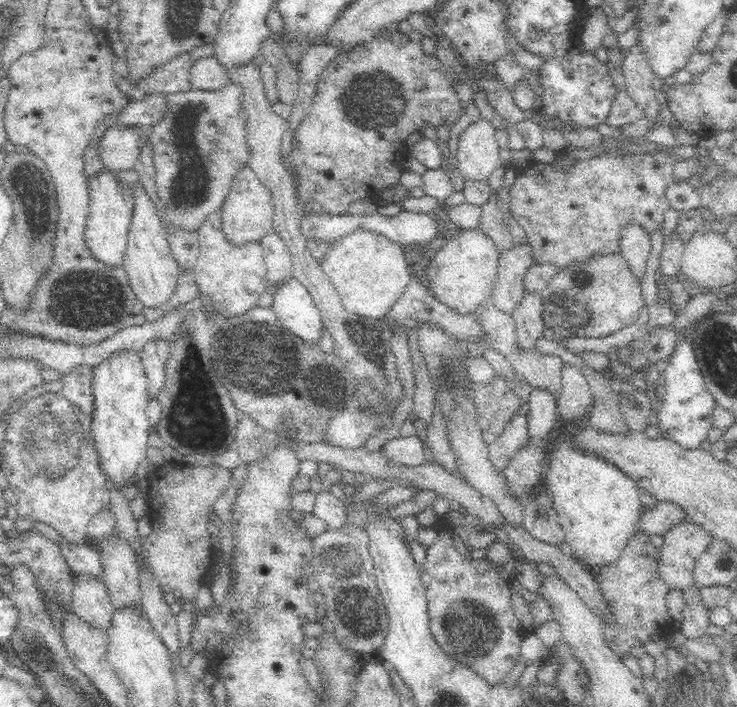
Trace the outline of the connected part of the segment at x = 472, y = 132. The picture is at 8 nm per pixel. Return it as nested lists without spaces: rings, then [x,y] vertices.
[[[482,119],[472,123],[459,136],[456,150],[457,186],[459,182],[488,182],[492,172],[498,168],[499,146],[494,138],[495,127]]]

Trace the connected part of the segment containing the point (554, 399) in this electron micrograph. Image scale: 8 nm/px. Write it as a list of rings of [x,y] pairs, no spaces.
[[[531,387],[530,412],[527,415],[530,423],[529,438],[544,438],[550,428],[559,424],[558,398],[561,396],[557,396],[549,388]]]

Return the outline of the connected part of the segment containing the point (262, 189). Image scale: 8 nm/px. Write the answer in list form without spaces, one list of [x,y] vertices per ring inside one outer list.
[[[250,167],[243,168],[233,179],[226,202],[222,206],[222,230],[224,238],[232,246],[244,246],[258,243],[263,236],[270,233],[273,210],[270,191],[258,180]]]

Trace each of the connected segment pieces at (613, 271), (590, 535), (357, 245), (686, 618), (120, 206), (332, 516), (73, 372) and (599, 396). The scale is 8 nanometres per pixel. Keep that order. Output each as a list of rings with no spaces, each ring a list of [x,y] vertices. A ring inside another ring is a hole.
[[[612,250],[612,254],[592,252],[586,258],[574,258],[558,268],[548,287],[541,291],[544,300],[544,322],[566,340],[571,337],[604,337],[613,334],[634,322],[645,306],[641,278],[630,271],[629,264],[620,250]]]
[[[562,443],[557,449],[548,452],[548,457],[550,463],[543,479],[553,494],[553,507],[564,533],[564,541],[570,546],[573,558],[593,572],[616,564],[639,529],[639,520],[645,509],[639,499],[640,489],[616,466],[604,463],[594,455],[580,453],[568,443]]]
[[[363,224],[330,242],[319,263],[337,291],[343,309],[352,316],[380,320],[404,293],[410,281],[401,244]]]
[[[693,581],[690,586],[680,589],[684,608],[682,608],[681,633],[688,638],[696,638],[706,634],[706,628],[710,624],[708,610],[704,604],[701,587]]]
[[[105,170],[91,180],[88,189],[89,208],[86,214],[82,239],[86,249],[99,263],[109,267],[121,267],[126,250],[126,232],[132,216],[132,193],[126,183],[117,180],[114,172]]]
[[[321,488],[315,494],[315,505],[312,514],[327,522],[330,529],[340,529],[346,521],[346,506],[348,499],[340,494],[336,488]]]
[[[78,364],[56,377],[62,383],[62,397],[72,402],[78,412],[94,420],[93,365]]]
[[[595,366],[575,367],[586,379],[594,395],[594,406],[588,420],[588,426],[600,429],[604,433],[620,433],[627,430],[622,412],[618,411],[618,396],[612,390],[611,379],[602,373],[602,370],[595,370]]]

